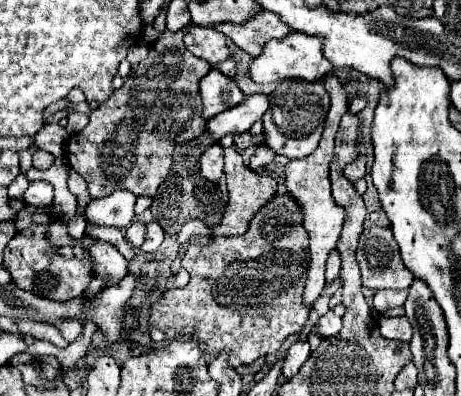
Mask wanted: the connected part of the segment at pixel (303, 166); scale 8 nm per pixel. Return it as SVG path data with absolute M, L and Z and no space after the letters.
M327 77L325 87L327 87L327 93L331 95L331 109L329 109L329 115L327 115L327 121L325 121L325 131L323 131L323 137L319 141L319 147L309 157L293 159L285 167L285 185L287 185L289 193L297 199L297 203L303 207L303 213L305 213L303 225L309 233L311 265L309 265L307 285L305 285L305 295L303 295L307 307L313 307L315 299L319 297L321 289L325 287L325 261L327 261L329 251L335 249L335 245L337 245L337 239L339 239L341 227L343 227L343 219L345 219L343 207L339 207L331 197L329 163L331 163L331 157L333 157L333 137L337 133L341 117L347 113L347 93L341 87L341 83L337 81L337 77Z

